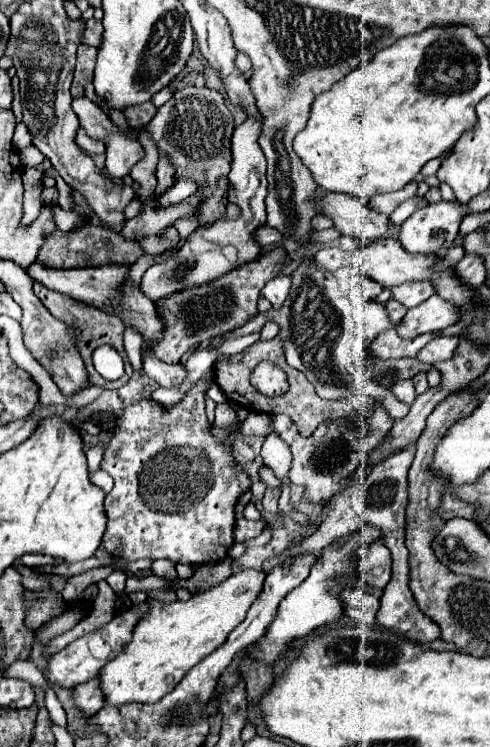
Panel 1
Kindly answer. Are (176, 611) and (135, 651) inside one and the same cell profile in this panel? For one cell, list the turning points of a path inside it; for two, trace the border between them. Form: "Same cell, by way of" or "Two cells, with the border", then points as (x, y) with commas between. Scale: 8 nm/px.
Same cell, by way of (177, 631), (137, 651)

